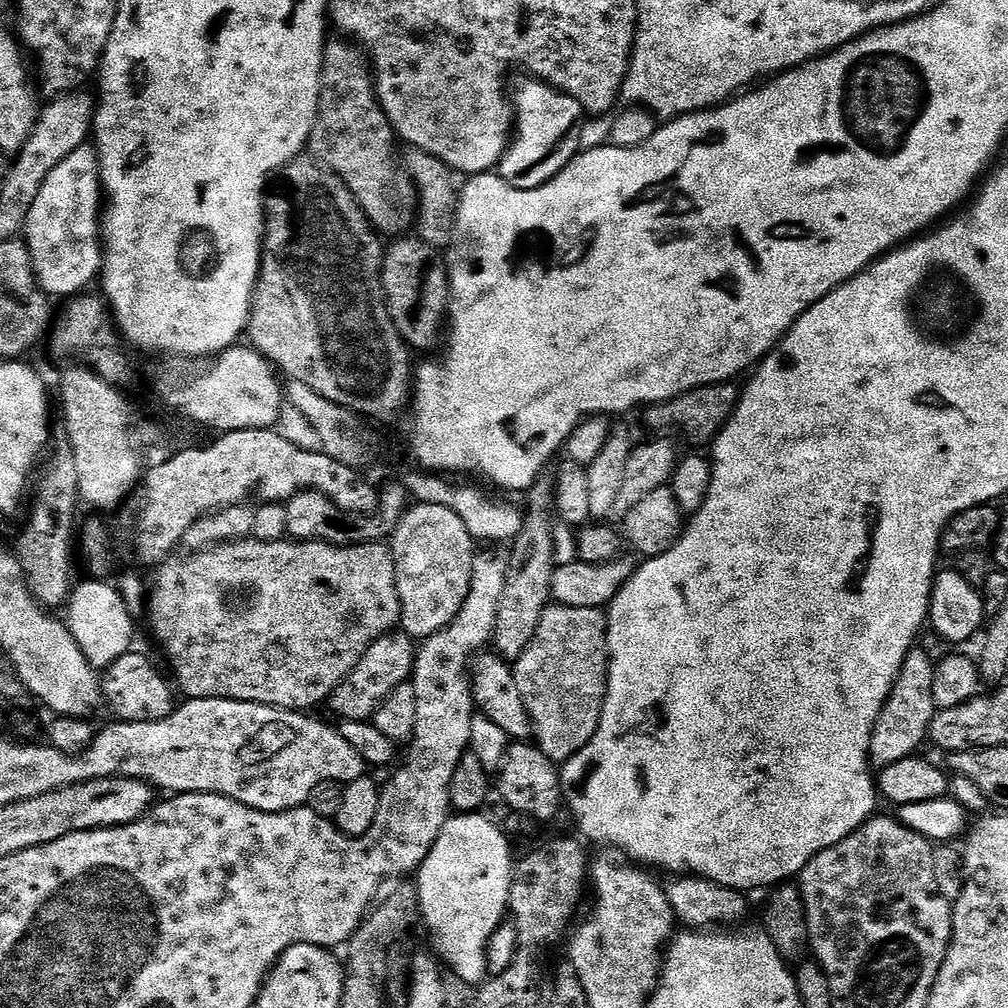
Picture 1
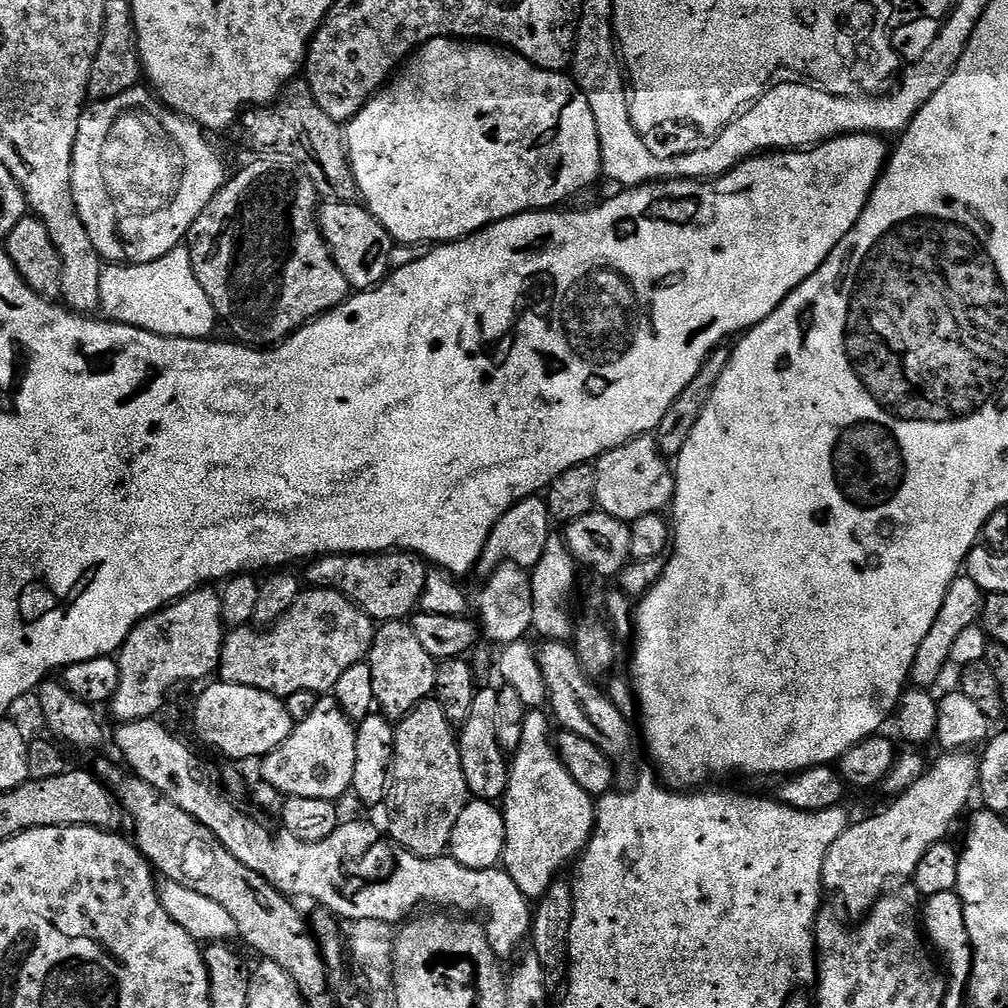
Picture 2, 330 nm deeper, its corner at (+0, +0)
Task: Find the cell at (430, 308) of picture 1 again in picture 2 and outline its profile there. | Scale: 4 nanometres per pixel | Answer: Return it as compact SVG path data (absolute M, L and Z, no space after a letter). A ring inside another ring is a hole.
M346 200L321 203L318 208L318 219L326 246L338 270L342 270L349 289L367 290L388 279L392 268L390 254L394 241L390 233L368 213L363 203Z

